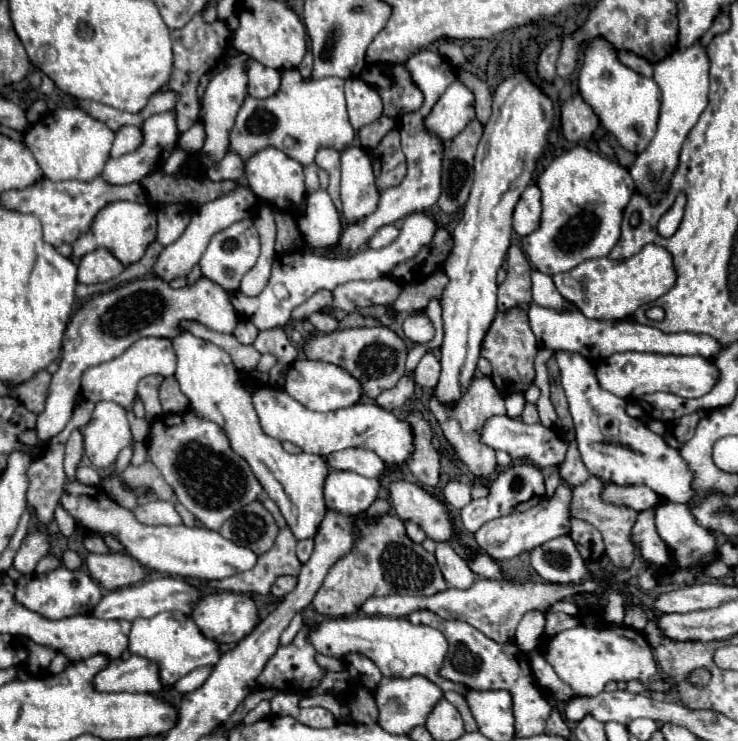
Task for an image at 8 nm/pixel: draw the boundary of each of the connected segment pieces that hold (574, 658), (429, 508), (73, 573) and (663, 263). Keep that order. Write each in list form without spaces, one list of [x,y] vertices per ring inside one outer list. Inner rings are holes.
[[[579,624],[567,632],[555,634],[547,646],[545,658],[555,668],[559,678],[565,684],[569,684],[571,690],[579,696],[597,696],[599,692],[603,692],[603,686],[611,680],[647,682],[657,670],[651,644],[647,642],[645,634],[627,626],[593,630]]]
[[[395,480],[391,484],[391,506],[401,520],[411,520],[423,528],[427,538],[449,542],[455,536],[445,502],[425,492],[419,484]]]
[[[59,566],[45,574],[27,574],[17,580],[17,592],[15,600],[25,606],[27,610],[33,610],[49,620],[61,620],[77,614],[91,614],[93,608],[101,600],[101,588],[99,584],[85,572],[85,570],[67,570],[65,566]]]
[[[647,244],[639,254],[627,260],[593,258],[575,266],[569,272],[553,276],[559,294],[575,304],[591,320],[623,320],[631,316],[639,306],[649,304],[669,292],[675,286],[677,274],[673,256],[657,244]]]

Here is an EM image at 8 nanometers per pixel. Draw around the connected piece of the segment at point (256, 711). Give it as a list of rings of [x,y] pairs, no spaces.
[[[263,700],[263,702],[259,702],[259,704],[243,718],[243,724],[253,724],[253,722],[257,722],[257,720],[261,720],[261,718],[267,718],[269,714],[271,714],[269,702]]]

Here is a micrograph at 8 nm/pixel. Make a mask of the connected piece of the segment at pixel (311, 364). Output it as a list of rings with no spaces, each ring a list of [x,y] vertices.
[[[297,360],[289,366],[287,370],[287,382],[285,382],[285,392],[299,400],[305,408],[315,410],[315,412],[331,412],[339,408],[349,408],[355,406],[361,396],[363,388],[357,378],[353,378],[345,368],[321,362],[321,360]]]

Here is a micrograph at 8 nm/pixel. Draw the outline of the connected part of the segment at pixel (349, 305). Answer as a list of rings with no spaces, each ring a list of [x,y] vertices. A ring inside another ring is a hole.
[[[391,278],[379,280],[357,280],[341,284],[333,290],[333,304],[331,310],[353,312],[355,308],[367,306],[393,306],[397,296],[401,294],[401,284]]]

